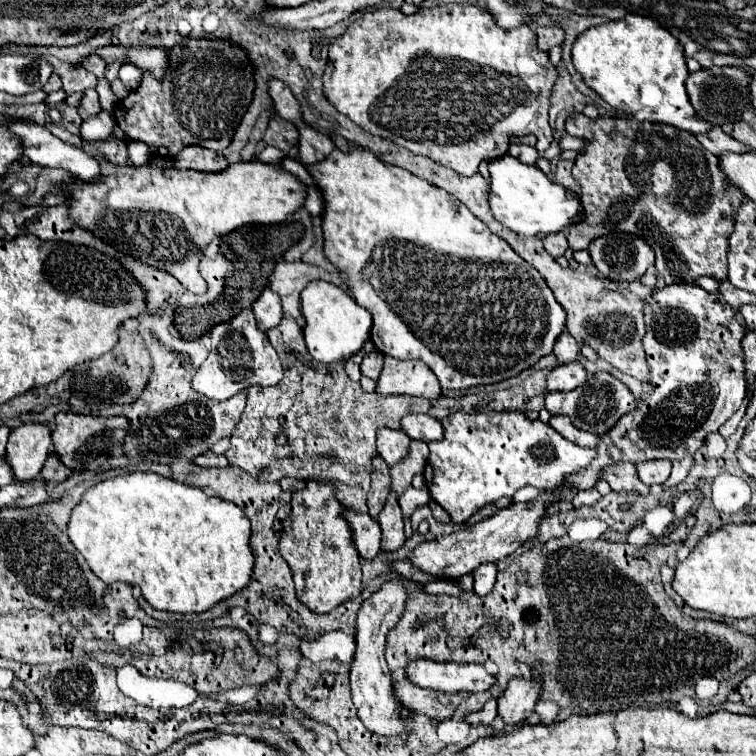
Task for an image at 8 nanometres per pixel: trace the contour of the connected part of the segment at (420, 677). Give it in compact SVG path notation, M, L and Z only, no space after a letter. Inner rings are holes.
M415 658L415 662L409 662L405 666L405 676L419 688L439 692L483 692L495 682L495 678L479 664L431 662L427 658Z

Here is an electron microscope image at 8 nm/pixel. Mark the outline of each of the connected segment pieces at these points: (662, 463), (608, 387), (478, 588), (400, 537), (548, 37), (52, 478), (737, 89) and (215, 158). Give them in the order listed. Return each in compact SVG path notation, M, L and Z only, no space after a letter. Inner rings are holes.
M651 460L637 464L637 476L645 486L663 484L671 474L671 462L667 460Z
M597 372L585 384L577 386L575 390L547 394L545 408L551 414L569 416L573 426L577 426L579 430L587 430L595 436L603 436L603 434L607 434L607 430L611 430L615 426L615 422L619 422L619 418L623 414L629 414L629 410L635 410L635 398L633 398L631 390L621 380L617 380L613 374Z
M483 564L483 566L477 566L475 572L473 572L473 578L475 578L475 594L485 596L485 594L491 590L491 586L493 586L495 576L497 576L495 564Z
M391 492L387 496L387 502L385 502L383 510L379 512L377 522L381 524L381 532L383 532L381 548L383 550L397 550L397 548L401 548L403 542L405 542L405 534L403 534L403 516L401 516L395 492Z
M537 26L535 34L537 34L537 48L541 52L549 52L551 48L561 46L563 44L563 36L565 36L565 32L559 26L545 26L545 28Z
M51 452L43 470L41 470L41 478L47 484L59 484L69 476L71 476L71 470L67 470L67 466L63 466L63 462L59 462L59 454Z
M713 66L709 70L699 70L689 74L685 86L689 100L697 112L699 118L707 120L713 126L721 126L725 122L737 122L741 120L741 112L749 108L749 94L747 94L747 84L751 76L743 68L719 68Z
M187 146L173 158L175 168L191 168L201 172L221 172L229 166L225 156L219 156L213 150L207 150L203 146Z

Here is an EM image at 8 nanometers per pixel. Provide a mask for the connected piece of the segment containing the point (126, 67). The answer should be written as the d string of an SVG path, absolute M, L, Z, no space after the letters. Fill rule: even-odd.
M123 64L121 70L119 70L119 78L123 80L127 90L135 90L139 86L139 82L141 82L141 72L133 64Z

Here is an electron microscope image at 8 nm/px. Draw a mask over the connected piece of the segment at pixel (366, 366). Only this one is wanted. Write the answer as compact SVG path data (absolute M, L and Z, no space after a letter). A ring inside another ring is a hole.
M377 352L367 354L367 356L363 358L363 362L361 362L361 372L363 372L365 376L373 378L373 380L377 380L377 378L379 378L381 368L383 368L383 356L381 356L381 354L377 354Z

